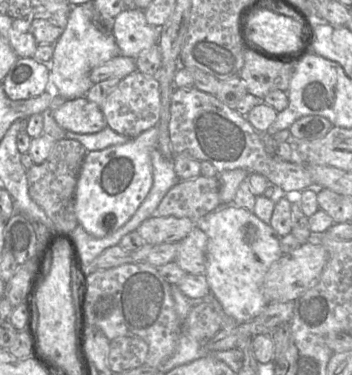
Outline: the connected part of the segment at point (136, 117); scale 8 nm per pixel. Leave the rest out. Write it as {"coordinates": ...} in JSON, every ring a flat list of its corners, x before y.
{"coordinates":[[135,71,124,77,107,96,101,111,109,128,120,135,135,138,158,124,160,107,160,86,156,77]]}

